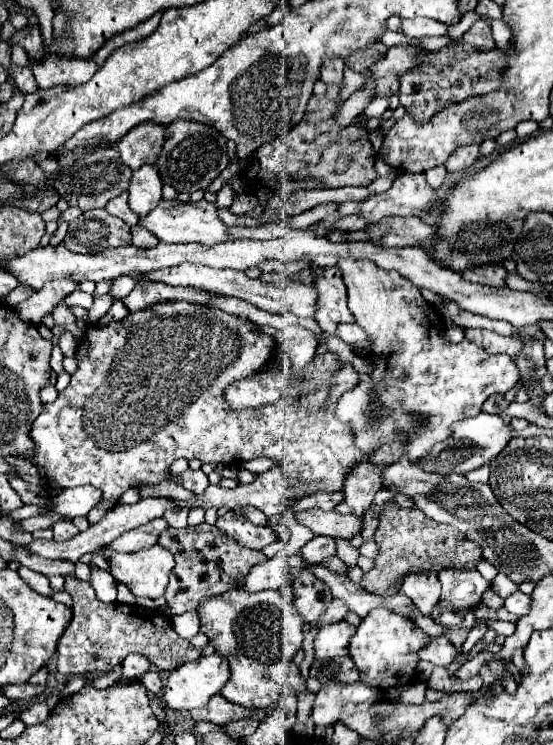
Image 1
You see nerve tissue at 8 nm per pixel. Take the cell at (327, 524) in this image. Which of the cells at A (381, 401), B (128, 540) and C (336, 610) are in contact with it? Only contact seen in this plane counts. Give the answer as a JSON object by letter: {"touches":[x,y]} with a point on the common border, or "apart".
{"A":"apart","B":"apart","C":"apart"}

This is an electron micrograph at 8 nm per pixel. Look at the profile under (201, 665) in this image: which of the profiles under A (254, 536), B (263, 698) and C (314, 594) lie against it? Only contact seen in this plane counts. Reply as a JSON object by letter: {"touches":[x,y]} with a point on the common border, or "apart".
{"A":"apart","B":{"touches":[228,668]},"C":"apart"}

